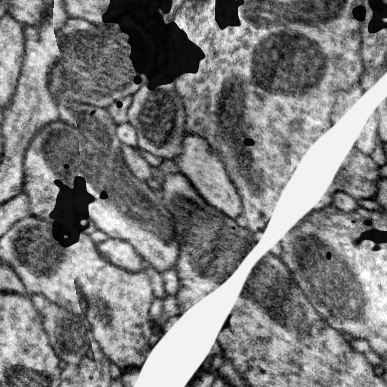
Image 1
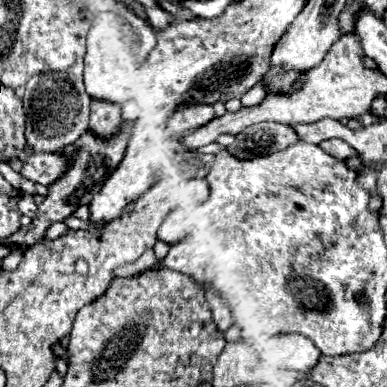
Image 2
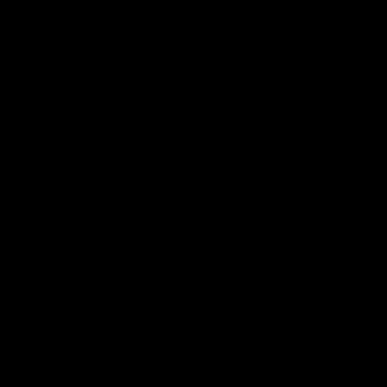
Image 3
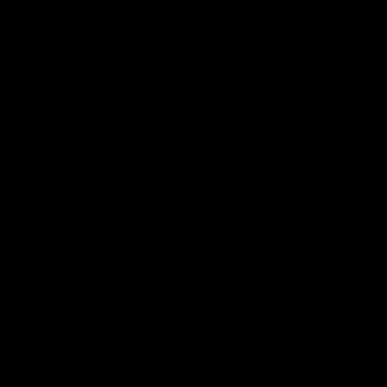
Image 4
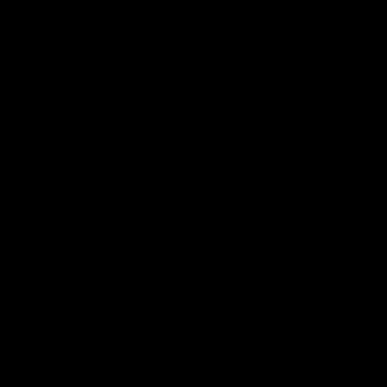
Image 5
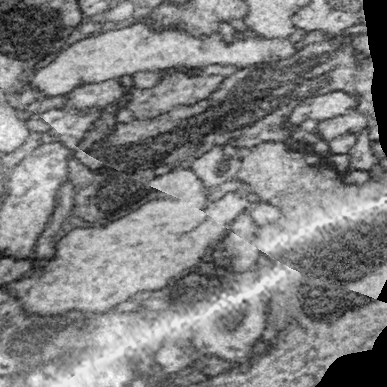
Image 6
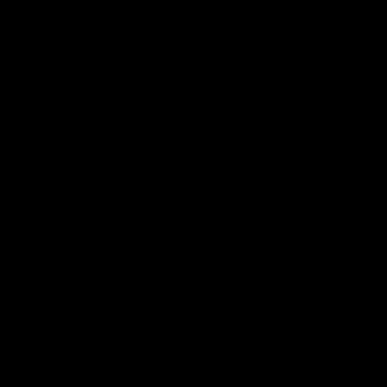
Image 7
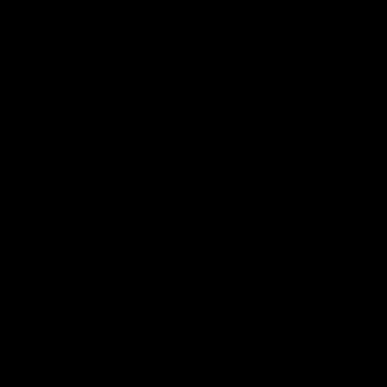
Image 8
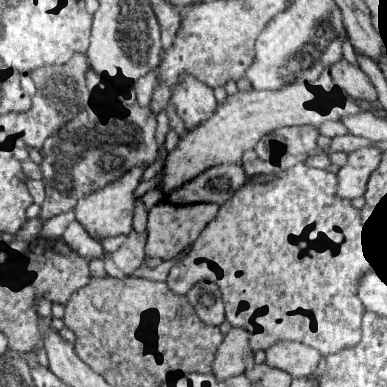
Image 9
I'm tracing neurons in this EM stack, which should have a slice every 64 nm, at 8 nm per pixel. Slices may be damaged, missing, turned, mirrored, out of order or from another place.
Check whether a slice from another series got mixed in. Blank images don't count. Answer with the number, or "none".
6

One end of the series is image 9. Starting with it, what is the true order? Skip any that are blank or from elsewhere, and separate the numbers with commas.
9, 2, 1

